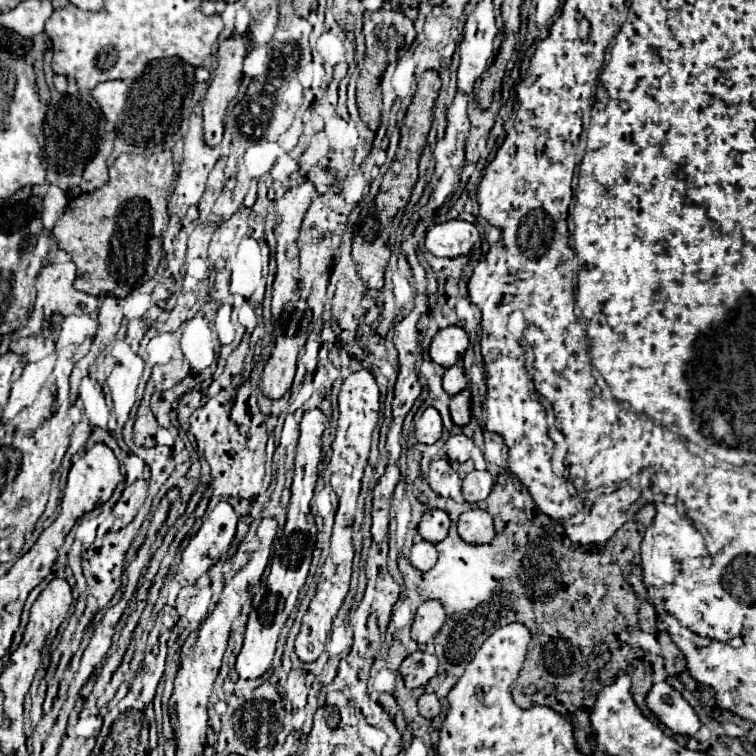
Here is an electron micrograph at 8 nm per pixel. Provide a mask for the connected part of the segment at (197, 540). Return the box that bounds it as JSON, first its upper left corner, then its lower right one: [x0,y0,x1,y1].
[176,501,238,585]

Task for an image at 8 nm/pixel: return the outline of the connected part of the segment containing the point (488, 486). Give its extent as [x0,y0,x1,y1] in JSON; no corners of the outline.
[462,471,494,503]

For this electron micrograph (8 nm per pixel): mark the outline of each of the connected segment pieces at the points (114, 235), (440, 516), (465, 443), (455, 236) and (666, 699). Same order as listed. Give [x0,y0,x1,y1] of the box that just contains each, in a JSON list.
[[52,151,176,299],[418,509,450,543],[446,435,474,463],[426,221,478,257],[646,681,702,737]]

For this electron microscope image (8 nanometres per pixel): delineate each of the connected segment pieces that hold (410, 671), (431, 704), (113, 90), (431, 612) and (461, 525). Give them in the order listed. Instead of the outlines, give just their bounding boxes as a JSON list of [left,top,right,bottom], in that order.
[[400,651,438,689],[418,693,440,719],[92,79,128,123],[412,601,446,643],[458,507,494,545]]

